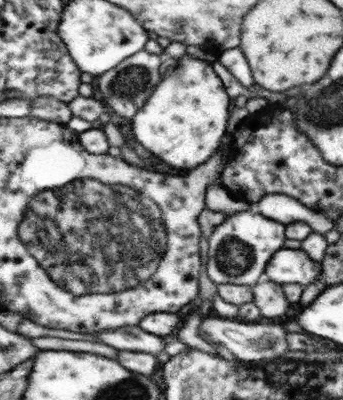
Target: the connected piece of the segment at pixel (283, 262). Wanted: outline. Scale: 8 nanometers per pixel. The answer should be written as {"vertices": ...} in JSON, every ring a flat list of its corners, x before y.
{"vertices":[[285,248,278,250,278,258,270,262,270,270,265,270,266,279,282,286,299,284,305,288,316,283,321,272,321,262,310,259,305,251]]}

